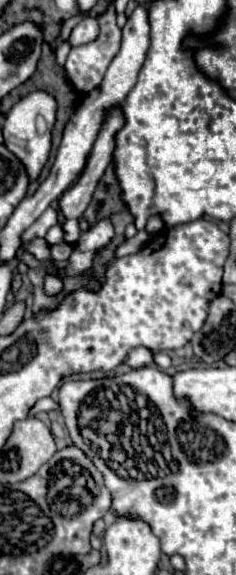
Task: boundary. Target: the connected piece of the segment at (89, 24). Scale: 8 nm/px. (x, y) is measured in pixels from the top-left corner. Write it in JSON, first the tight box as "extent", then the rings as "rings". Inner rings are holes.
{"extent":[68,17,98,47],"rings":[[[84,17],[84,19],[72,29],[68,43],[70,43],[72,47],[76,47],[76,45],[84,45],[84,43],[88,43],[88,41],[94,41],[96,37],[98,37],[98,23],[96,23],[96,19],[94,19],[94,17]]]}

